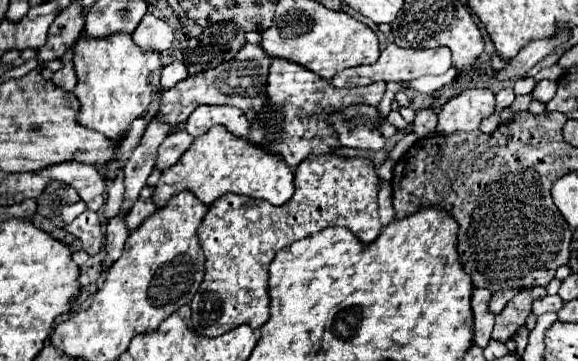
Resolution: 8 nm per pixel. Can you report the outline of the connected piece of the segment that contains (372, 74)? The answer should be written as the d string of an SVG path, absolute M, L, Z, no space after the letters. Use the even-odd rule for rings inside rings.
M388 44L382 52L380 58L370 64L370 66L358 66L358 68L348 68L338 72L330 84L338 88L354 88L362 86L364 82L410 82L414 78L420 78L424 74L444 74L452 66L452 54L448 48L434 48L434 50L414 50L414 48L400 48L396 44Z

